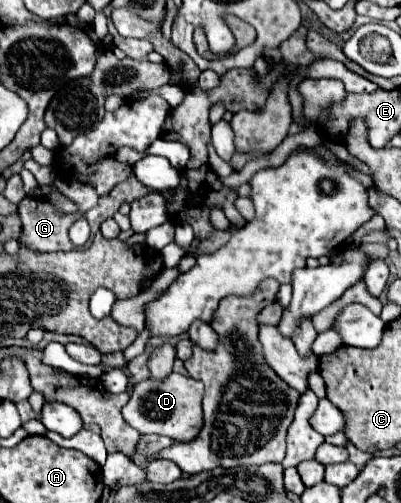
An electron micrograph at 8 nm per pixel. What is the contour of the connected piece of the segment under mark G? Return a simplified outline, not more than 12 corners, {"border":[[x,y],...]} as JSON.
{"border":[[48,201],[18,205],[20,243],[36,251],[72,251],[78,213]]}

